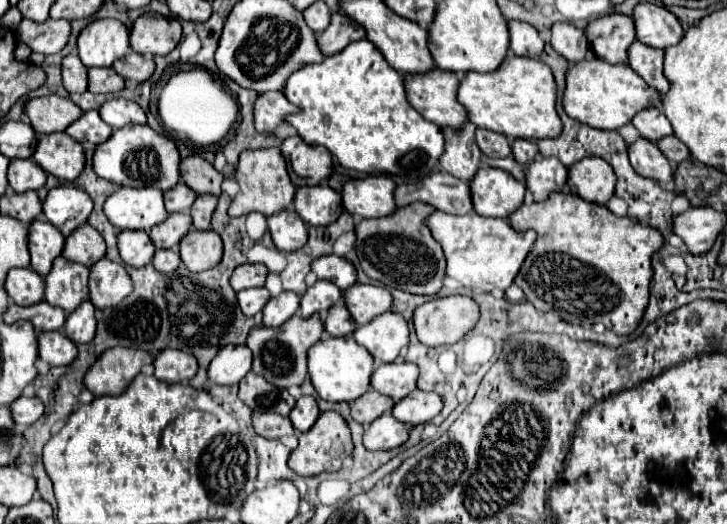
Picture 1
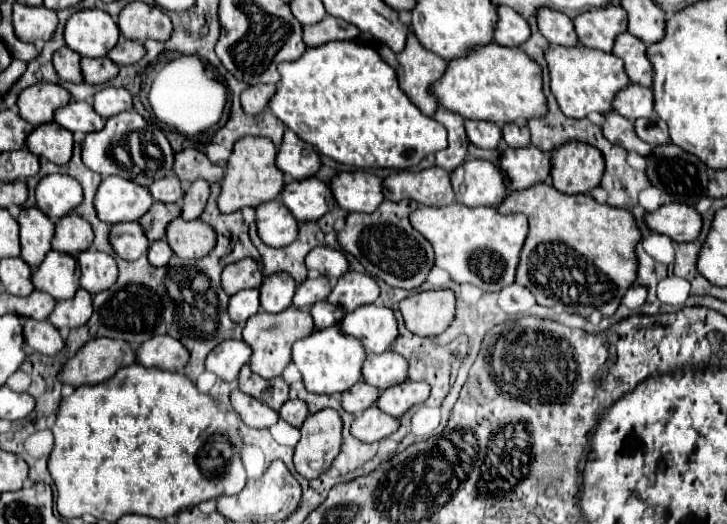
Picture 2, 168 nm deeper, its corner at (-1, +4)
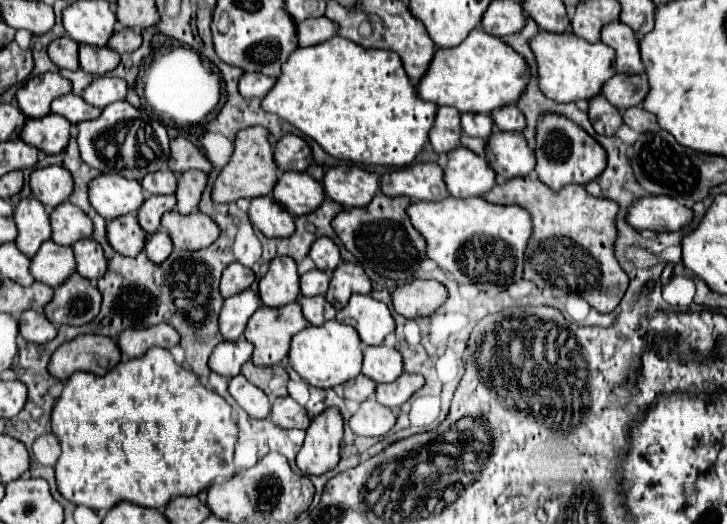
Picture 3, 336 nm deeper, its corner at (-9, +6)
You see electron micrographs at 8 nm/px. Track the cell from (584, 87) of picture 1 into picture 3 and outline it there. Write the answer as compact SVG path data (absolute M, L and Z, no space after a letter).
M542 31L530 41L532 51L536 53L538 61L538 79L542 93L556 101L556 103L572 103L580 99L592 99L602 93L604 81L612 79L616 75L614 59L616 53L608 49L608 45L602 43L588 43L574 33L570 35L554 35L548 31Z

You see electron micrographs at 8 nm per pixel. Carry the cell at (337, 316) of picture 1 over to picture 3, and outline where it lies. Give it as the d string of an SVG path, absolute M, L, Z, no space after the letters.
M300 297L298 303L302 305L304 317L312 325L324 325L326 321L336 317L336 307L326 301L326 297Z

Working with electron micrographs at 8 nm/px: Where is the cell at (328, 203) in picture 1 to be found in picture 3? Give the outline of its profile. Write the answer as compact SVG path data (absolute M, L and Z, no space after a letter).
M280 173L274 187L274 199L298 217L318 209L324 203L326 193L322 183L308 173Z

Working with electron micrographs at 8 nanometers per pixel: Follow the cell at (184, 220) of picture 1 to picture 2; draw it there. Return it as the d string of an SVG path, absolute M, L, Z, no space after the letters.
M152 203L152 207L142 215L142 219L138 221L140 227L144 229L144 235L148 237L148 241L156 241L162 239L166 233L166 225L180 217L180 203Z

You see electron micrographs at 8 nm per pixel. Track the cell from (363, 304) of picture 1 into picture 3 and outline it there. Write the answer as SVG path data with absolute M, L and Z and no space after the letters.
M340 263L338 269L332 273L326 299L338 307L338 303L346 305L350 301L350 295L370 295L370 293L372 281L364 273L364 269L356 263Z

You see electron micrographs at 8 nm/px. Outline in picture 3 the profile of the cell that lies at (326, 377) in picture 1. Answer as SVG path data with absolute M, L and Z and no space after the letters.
M328 321L328 325L314 327L308 325L304 331L294 335L294 341L290 345L290 365L292 369L308 383L314 387L336 387L346 381L352 381L360 375L360 365L362 365L362 341L350 325Z

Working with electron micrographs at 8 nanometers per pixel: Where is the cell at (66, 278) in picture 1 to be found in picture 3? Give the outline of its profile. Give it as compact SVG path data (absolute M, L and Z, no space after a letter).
M46 241L36 253L36 257L32 257L30 273L36 281L56 289L64 281L68 281L70 275L76 273L74 251L70 247L56 245L54 241Z

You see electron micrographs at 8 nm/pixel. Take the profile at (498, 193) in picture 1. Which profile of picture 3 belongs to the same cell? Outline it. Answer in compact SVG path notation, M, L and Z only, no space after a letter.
M458 147L448 155L444 181L452 197L484 197L496 185L496 173L482 155Z

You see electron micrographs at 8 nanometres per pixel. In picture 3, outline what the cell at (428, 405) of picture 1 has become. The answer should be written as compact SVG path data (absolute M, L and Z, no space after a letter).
M404 373L390 385L378 385L376 387L376 399L378 399L378 403L394 409L394 407L404 405L422 385L424 385L422 375Z

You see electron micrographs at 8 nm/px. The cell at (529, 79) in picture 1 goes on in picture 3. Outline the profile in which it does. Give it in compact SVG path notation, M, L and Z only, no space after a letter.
M474 29L468 39L464 39L458 47L438 49L434 53L434 61L430 63L430 71L418 81L416 89L420 97L426 101L440 105L452 105L460 113L488 113L516 105L522 93L528 87L530 67L526 59L516 53L502 39L484 33L484 29Z

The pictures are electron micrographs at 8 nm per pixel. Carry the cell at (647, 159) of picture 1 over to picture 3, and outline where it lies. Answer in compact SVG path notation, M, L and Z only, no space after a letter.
M596 97L596 101L590 101L588 115L590 115L590 121L592 121L596 133L600 133L600 135L614 137L616 131L620 129L620 125L624 125L620 111L614 105L610 105L604 97Z

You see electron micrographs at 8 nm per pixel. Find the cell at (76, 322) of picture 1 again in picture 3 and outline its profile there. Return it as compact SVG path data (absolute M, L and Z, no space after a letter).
M74 273L54 291L54 299L44 307L44 315L54 325L84 325L98 315L100 301L92 281Z

